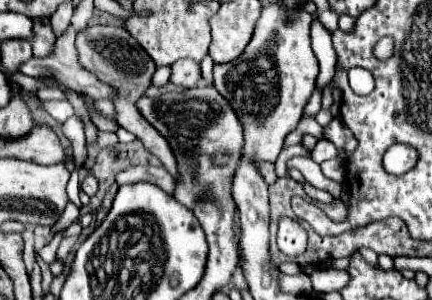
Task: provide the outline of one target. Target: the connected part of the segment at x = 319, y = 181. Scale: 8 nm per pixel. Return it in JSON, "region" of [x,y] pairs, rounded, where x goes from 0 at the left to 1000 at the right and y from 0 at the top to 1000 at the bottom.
{"region":[[[678,523],[667,537],[664,557],[667,563],[683,560],[699,573],[699,587],[704,587],[722,620],[731,620],[731,627],[741,627],[741,633],[750,627],[750,633],[759,633],[764,647],[787,647],[787,640],[792,640],[792,620],[787,620],[782,607],[755,593],[743,570],[741,550],[715,523]]]}

